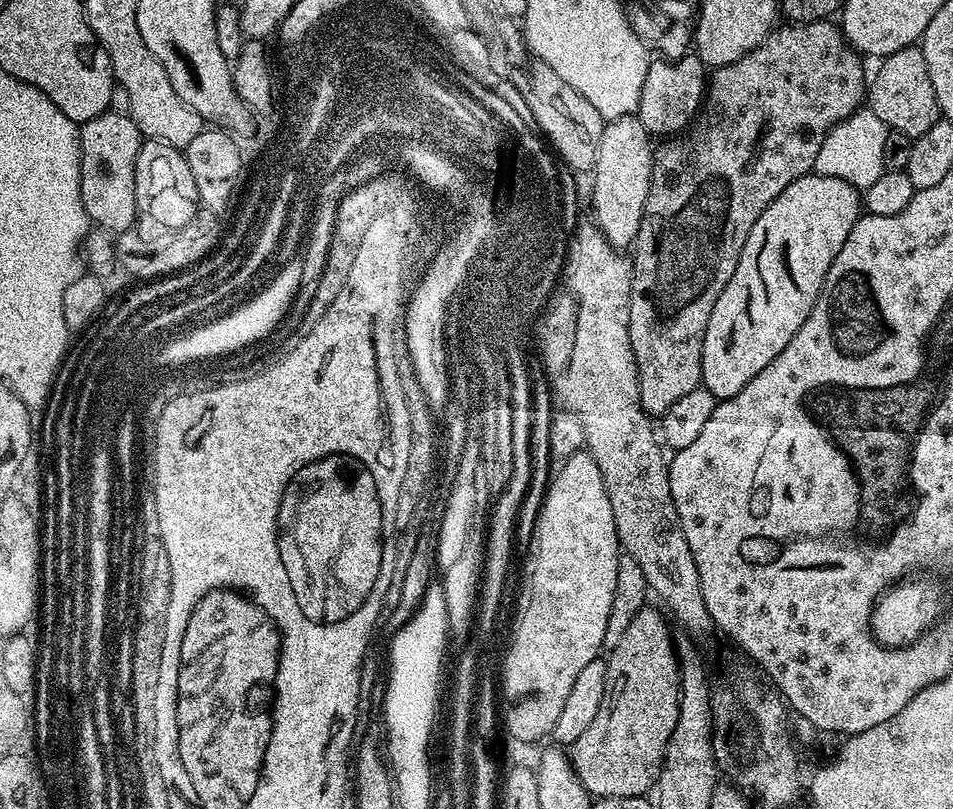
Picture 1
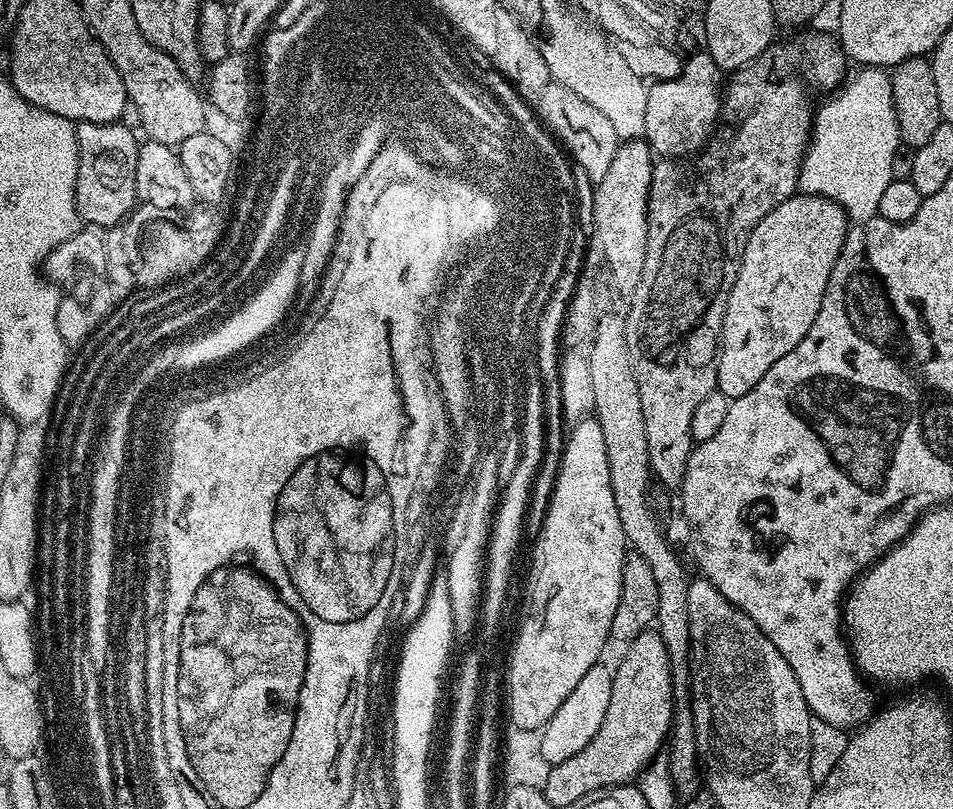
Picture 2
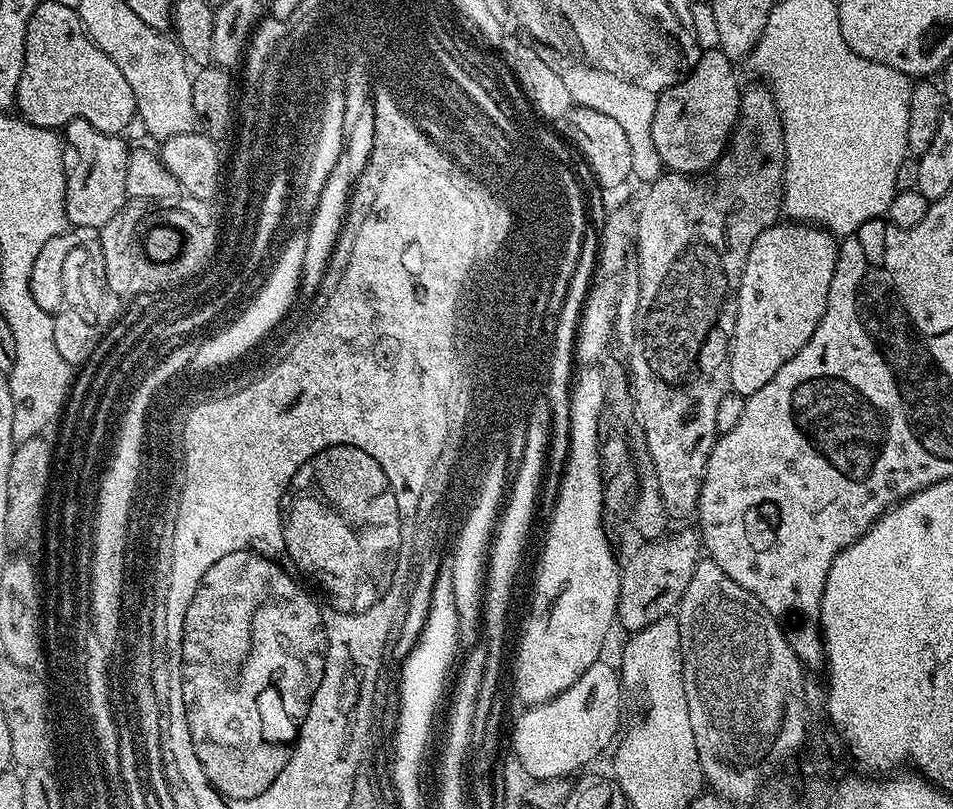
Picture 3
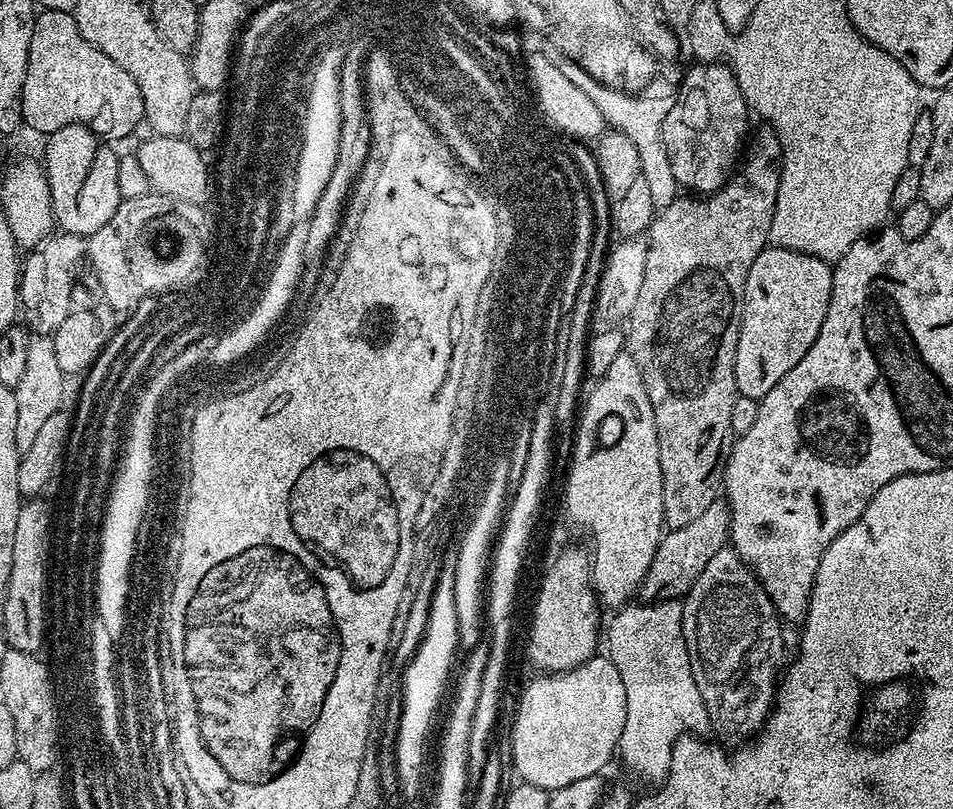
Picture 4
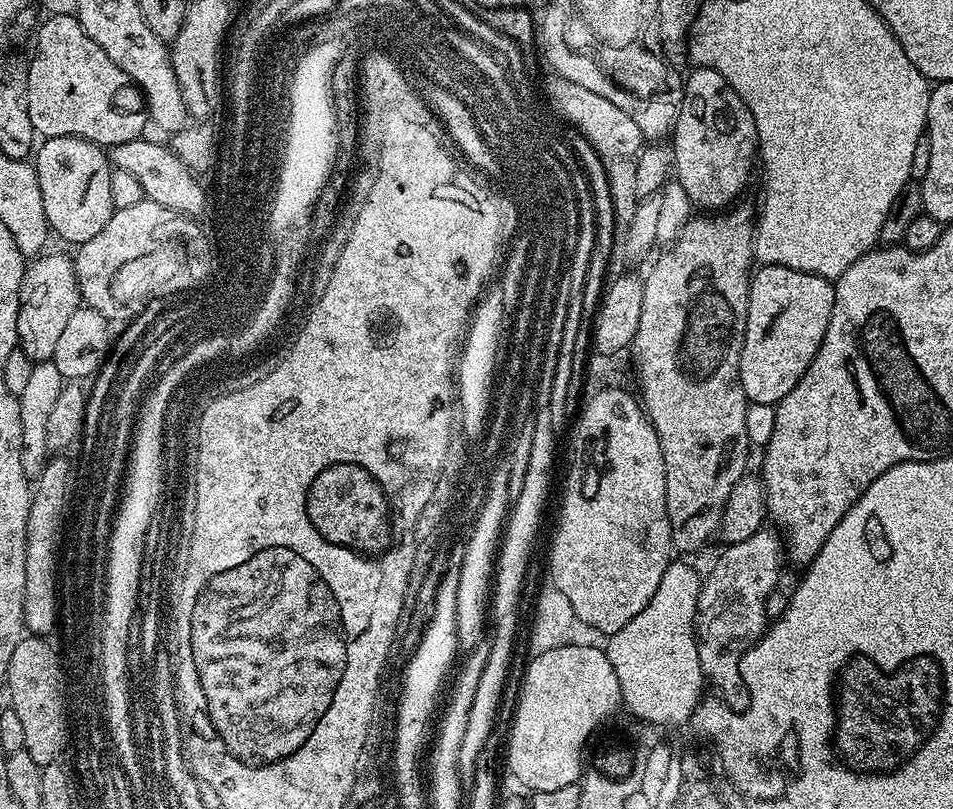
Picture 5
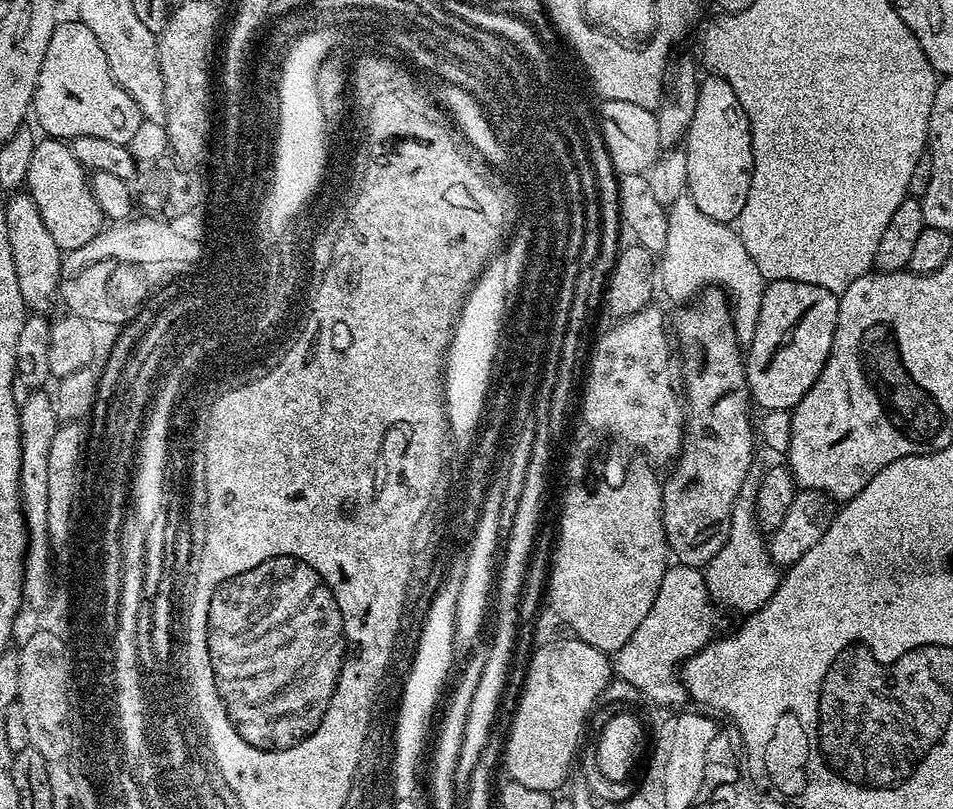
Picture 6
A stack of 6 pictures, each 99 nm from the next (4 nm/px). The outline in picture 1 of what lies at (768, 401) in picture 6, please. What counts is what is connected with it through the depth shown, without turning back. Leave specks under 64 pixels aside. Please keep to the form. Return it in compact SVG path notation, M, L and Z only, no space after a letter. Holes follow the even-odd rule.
M809 174L790 182L766 210L754 222L750 234L746 238L746 246L742 246L742 254L738 258L738 266L726 282L726 290L718 294L718 302L714 302L714 310L710 310L710 322L706 324L706 338L702 342L702 386L714 394L717 401L734 398L754 374L766 370L786 346L790 346L790 338L798 334L802 322L810 318L810 310L814 310L816 299L824 289L824 279L838 258L838 250L846 246L846 238L850 238L850 230L860 221L862 215L862 192L850 182L833 176Z

